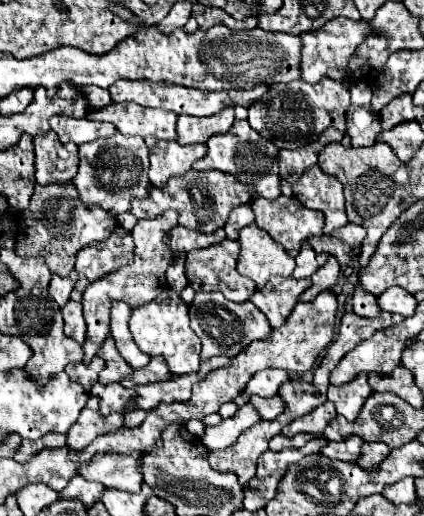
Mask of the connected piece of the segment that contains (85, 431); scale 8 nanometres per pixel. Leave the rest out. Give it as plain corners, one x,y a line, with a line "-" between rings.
89,395
85,409
81,411
81,415
75,421
75,425
71,427
71,431
67,433
67,445
81,449
81,447
89,445
93,439
97,439
99,435
121,429
123,421
125,421
123,413
101,415
99,413
99,399
95,395

